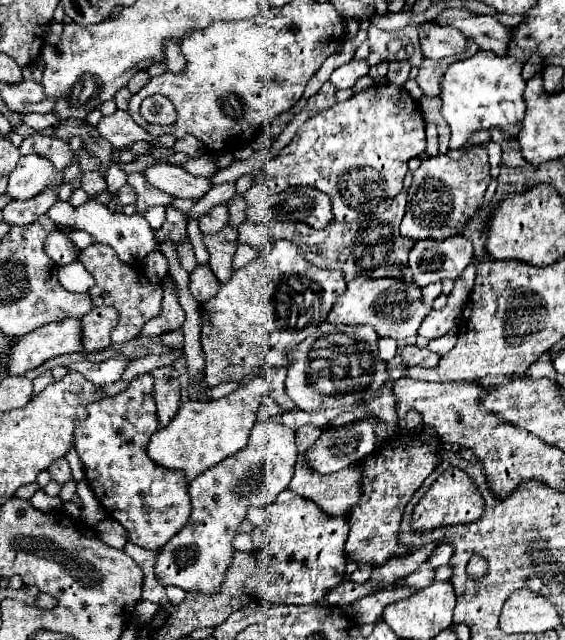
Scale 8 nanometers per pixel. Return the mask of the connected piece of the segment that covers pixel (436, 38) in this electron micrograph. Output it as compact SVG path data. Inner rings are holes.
M434 21L420 25L420 47L428 59L444 59L458 55L466 49L466 35L454 27L444 27Z

